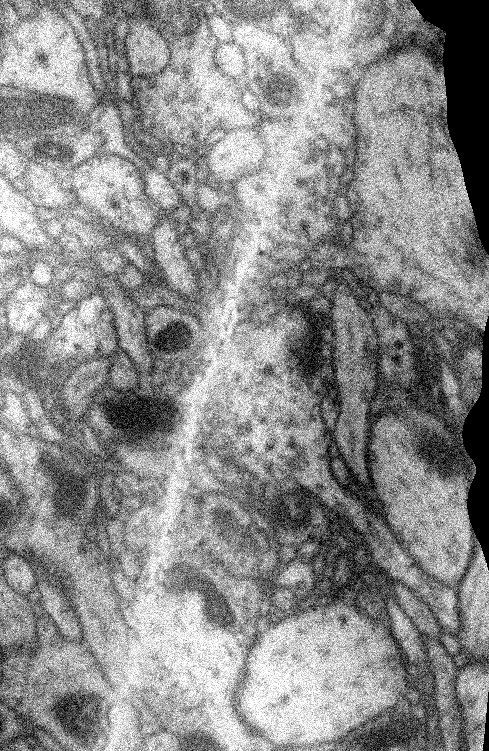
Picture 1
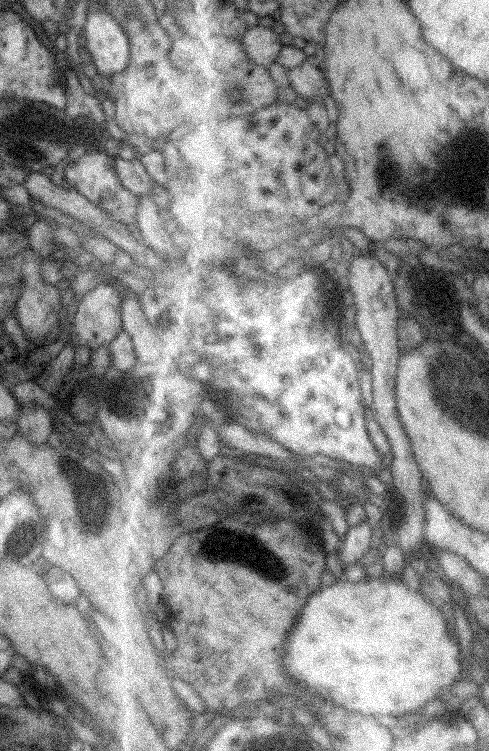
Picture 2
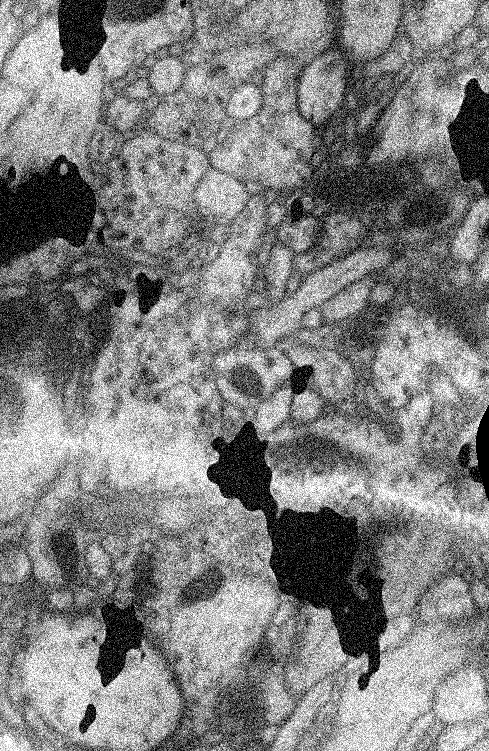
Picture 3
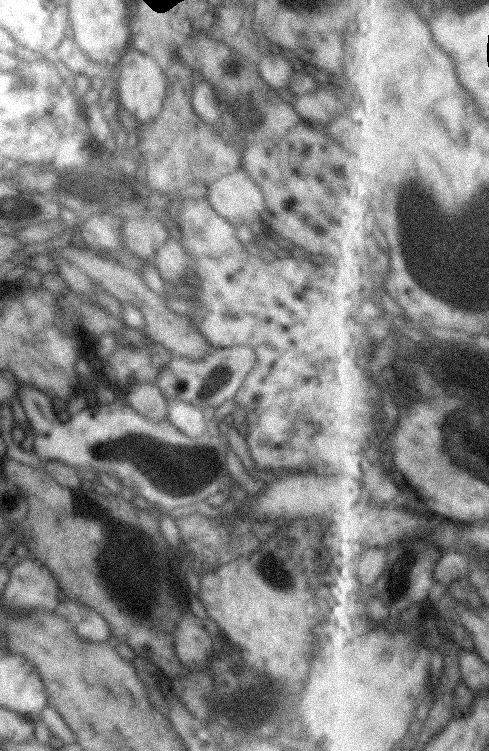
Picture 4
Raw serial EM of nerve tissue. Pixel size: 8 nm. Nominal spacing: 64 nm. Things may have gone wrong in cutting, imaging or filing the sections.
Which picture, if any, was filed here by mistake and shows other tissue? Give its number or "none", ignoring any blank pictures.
none

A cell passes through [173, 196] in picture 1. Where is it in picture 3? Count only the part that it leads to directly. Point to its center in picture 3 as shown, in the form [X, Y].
[296, 234]

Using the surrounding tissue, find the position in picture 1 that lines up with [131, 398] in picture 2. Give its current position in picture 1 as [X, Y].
[123, 413]

